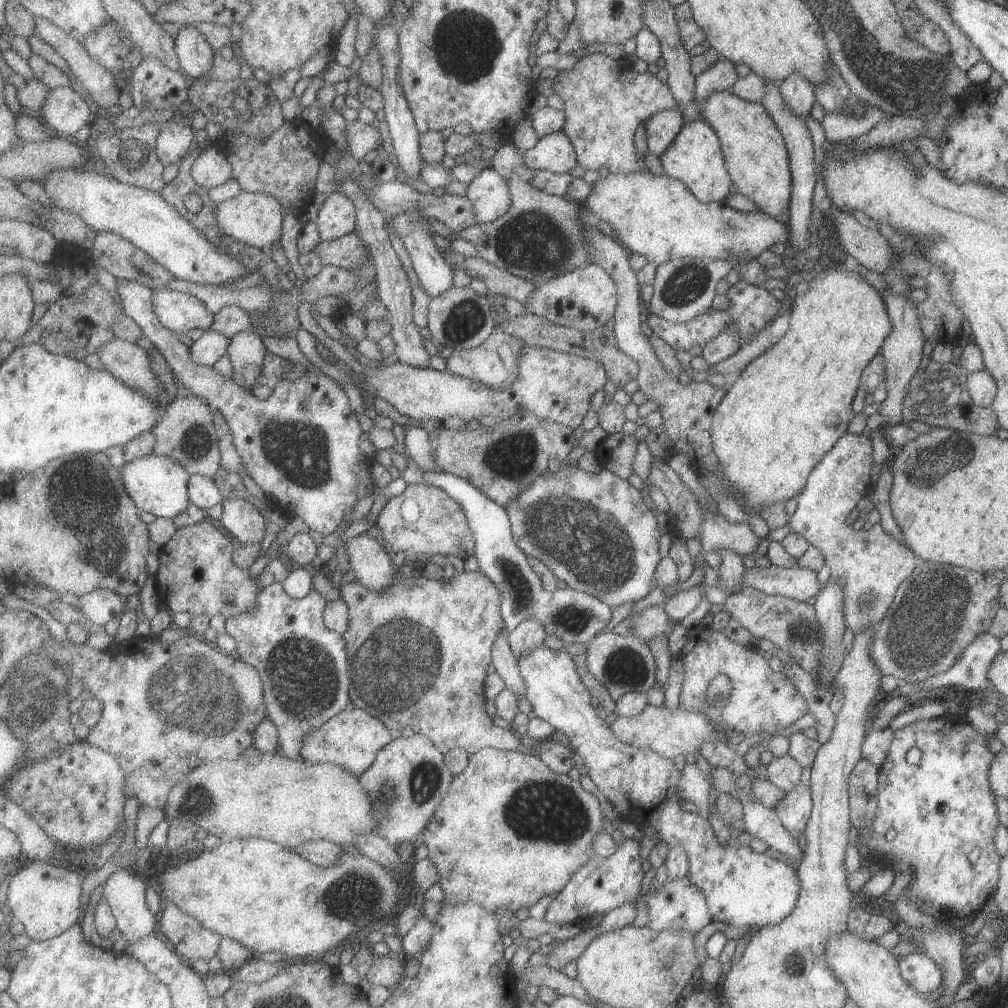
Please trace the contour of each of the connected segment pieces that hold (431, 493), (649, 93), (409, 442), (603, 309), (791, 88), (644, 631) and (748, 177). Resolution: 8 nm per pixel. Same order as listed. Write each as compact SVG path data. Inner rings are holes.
M426 482L408 485L404 493L386 504L378 520L380 538L384 538L386 550L394 564L399 566L415 566L419 564L417 558L435 554L461 557L464 560L476 555L476 534L470 518L462 504L442 487Z
M596 48L589 50L587 55L572 68L562 70L556 77L555 90L566 100L566 114L568 124L564 131L572 138L579 154L579 162L585 169L599 170L606 166L609 172L614 174L630 174L630 172L644 172L647 170L644 164L644 155L640 156L634 145L634 132L642 122L649 120L650 116L661 110L672 110L677 104L667 83L662 83L655 74L650 71L639 73L633 68L628 68L628 58L615 60L602 50Z
M403 423L407 450L418 466L425 472L442 472L443 468L436 462L436 454L432 448L431 431L409 426Z
M590 263L586 268L575 270L560 278L552 279L532 292L532 300L526 306L527 312L544 316L554 324L592 332L600 328L608 318L617 312L618 293L617 284L608 271L601 266Z
M794 72L780 83L780 92L786 100L786 106L796 116L804 116L805 121L809 120L811 108L817 102L813 84L810 84L802 74Z
M654 605L635 613L631 617L634 634L649 642L652 638L660 634L672 632L672 621L664 612L663 605Z
M730 90L714 92L708 96L704 110L700 114L708 124L716 131L722 145L722 152L726 160L726 168L732 178L738 193L746 198L752 198L752 202L770 216L774 216L778 222L788 223L788 212L791 202L792 173L789 164L789 154L784 142L782 132L766 112L766 108L761 103L750 102L732 94Z

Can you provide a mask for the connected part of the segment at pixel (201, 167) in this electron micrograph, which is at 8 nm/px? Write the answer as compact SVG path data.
M217 141L196 160L193 175L196 182L204 188L216 188L230 182L234 178L234 165Z

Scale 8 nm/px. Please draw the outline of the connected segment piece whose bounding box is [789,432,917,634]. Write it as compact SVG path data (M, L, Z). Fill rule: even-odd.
M866 432L862 434L844 433L836 446L824 454L824 458L814 466L810 472L804 490L798 494L798 505L796 511L789 520L789 525L794 533L801 534L812 546L822 552L825 564L831 568L829 580L836 580L842 590L844 590L844 618L845 625L851 628L854 634L866 630L866 628L876 629L882 622L882 618L888 614L890 604L894 600L894 595L898 587L912 572L914 572L915 554L905 544L890 538L890 534L884 528L874 525L870 530L854 530L848 524L848 515L857 506L862 498L868 496L873 491L873 484L870 480L872 472L872 444L871 438Z

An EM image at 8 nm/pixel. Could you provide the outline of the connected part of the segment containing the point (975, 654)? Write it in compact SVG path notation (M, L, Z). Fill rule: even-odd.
M990 632L978 634L966 650L960 654L956 664L940 674L920 682L920 686L926 691L934 688L962 688L968 692L994 688L988 680L988 668L992 660L998 656L1000 650L1000 638L992 636Z

